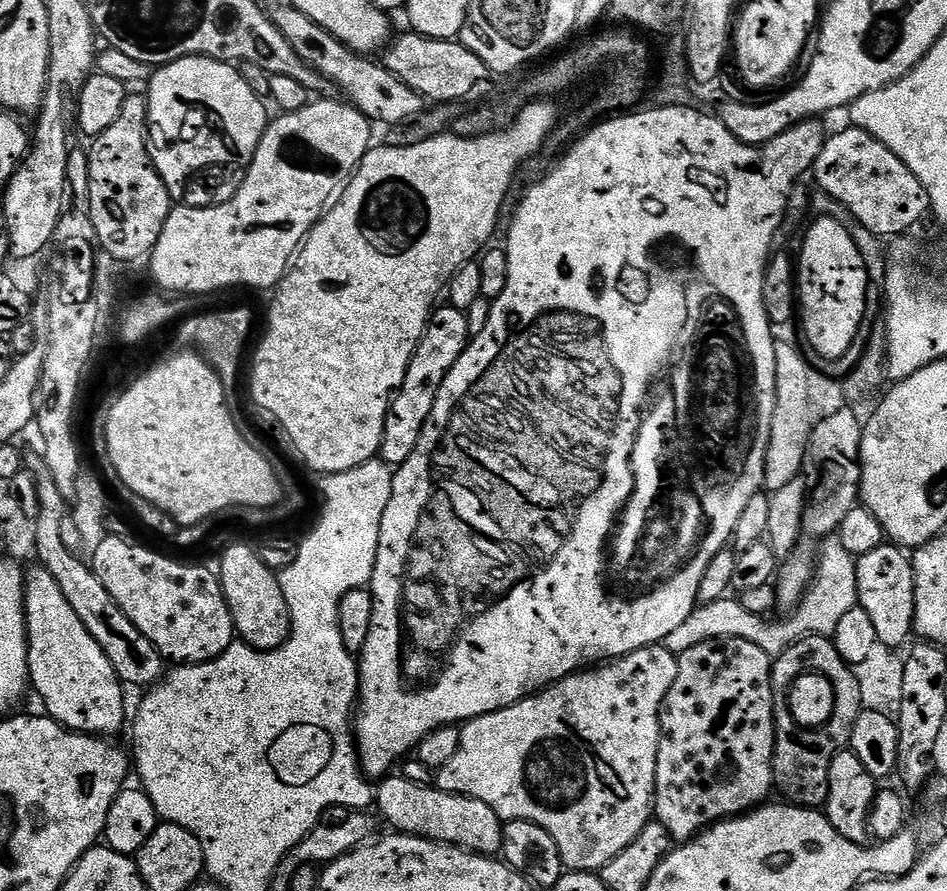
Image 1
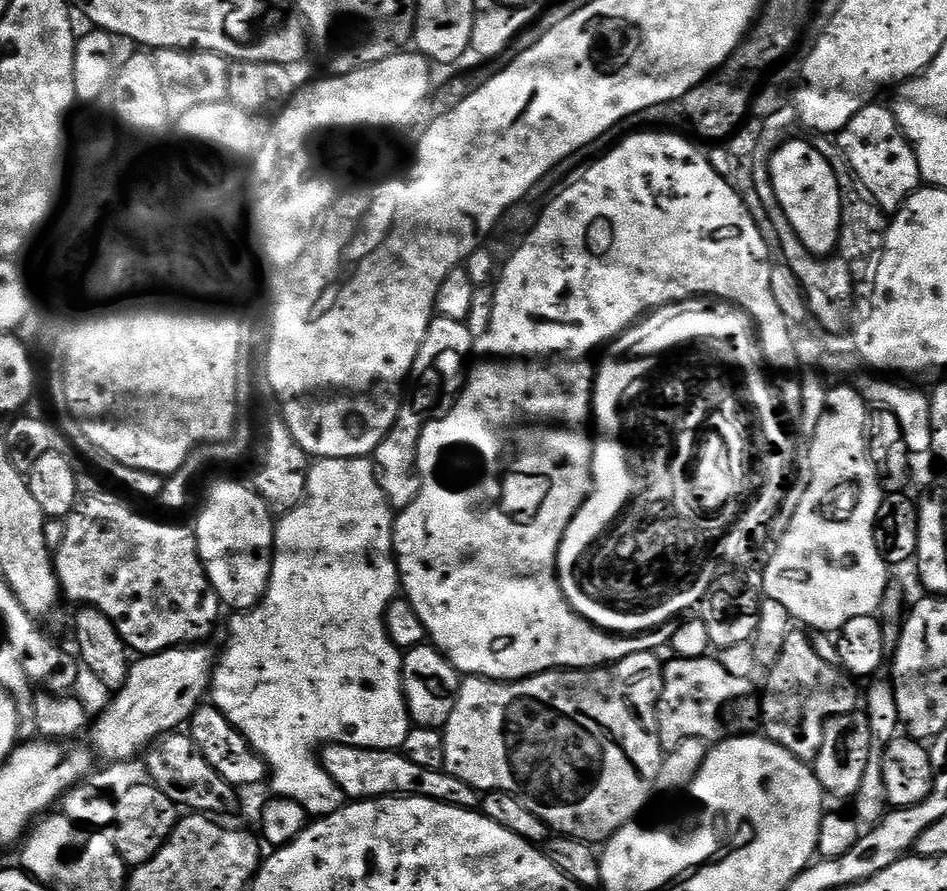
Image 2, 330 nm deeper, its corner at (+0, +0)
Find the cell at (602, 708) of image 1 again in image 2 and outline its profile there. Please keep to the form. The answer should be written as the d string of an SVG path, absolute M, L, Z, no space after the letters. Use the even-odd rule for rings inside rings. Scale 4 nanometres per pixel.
M655 651L635 652L603 668L543 672L537 676L528 676L525 680L511 682L484 680L481 676L467 677L458 690L458 702L454 702L454 714L450 714L442 729L446 750L443 771L450 773L454 778L462 778L462 782L475 788L477 793L505 792L517 796L522 806L526 806L530 814L538 814L538 818L542 818L542 822L546 822L553 833L573 836L575 840L585 840L593 846L599 845L609 840L622 826L633 823L639 817L636 815L647 806L648 799L653 799L656 791L654 778L658 778L662 759L656 725L656 699L660 697L663 681L664 670Z

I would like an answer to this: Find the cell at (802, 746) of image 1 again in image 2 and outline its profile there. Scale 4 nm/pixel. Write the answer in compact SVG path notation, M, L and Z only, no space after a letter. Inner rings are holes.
M804 630L789 631L781 653L766 674L768 681L764 688L762 684L760 697L759 723L763 735L790 750L794 758L805 762L815 761L818 750L822 750L825 720L857 711L858 692L856 696L856 688L852 685L855 683L837 665L818 658L809 633Z

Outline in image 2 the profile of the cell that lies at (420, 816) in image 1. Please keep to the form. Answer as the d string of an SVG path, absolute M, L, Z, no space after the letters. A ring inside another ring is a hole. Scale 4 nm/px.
M325 744L319 757L326 774L330 774L330 778L334 778L335 784L343 790L345 797L353 801L379 800L381 796L425 796L459 808L475 809L478 804L476 789L462 782L462 778L454 778L443 770L426 770L410 762L410 758L406 758L400 750L383 752L345 744Z

